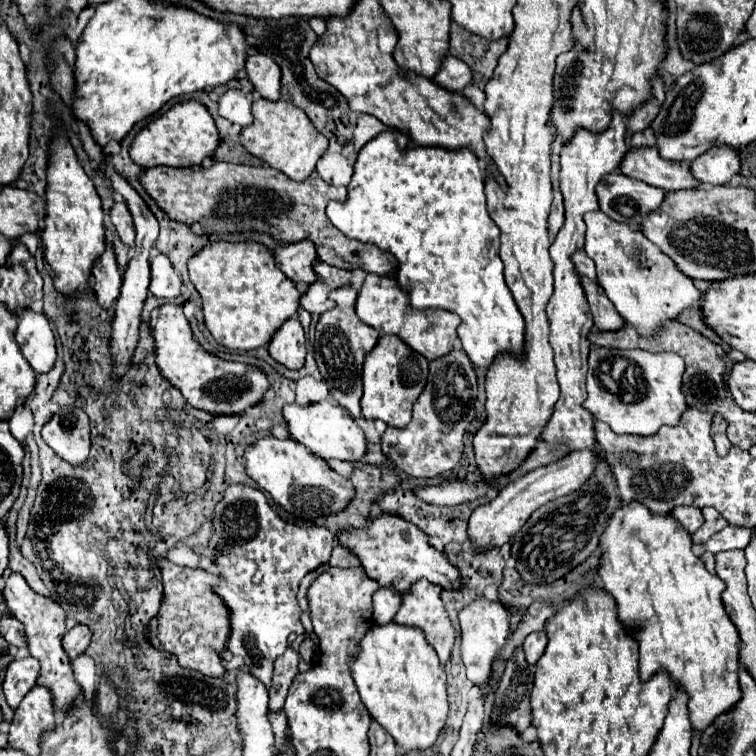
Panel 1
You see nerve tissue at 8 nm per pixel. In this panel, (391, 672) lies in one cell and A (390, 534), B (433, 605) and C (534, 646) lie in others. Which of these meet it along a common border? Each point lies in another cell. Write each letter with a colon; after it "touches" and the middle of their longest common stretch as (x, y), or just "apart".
A: touches (394, 588)
B: touches (419, 629)
C: apart

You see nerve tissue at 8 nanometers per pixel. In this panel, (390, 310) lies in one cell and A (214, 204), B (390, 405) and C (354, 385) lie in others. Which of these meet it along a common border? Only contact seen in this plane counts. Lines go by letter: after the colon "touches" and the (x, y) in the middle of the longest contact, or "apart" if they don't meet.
A: touches (381, 274)
B: touches (407, 345)
C: touches (367, 324)

